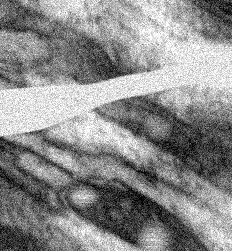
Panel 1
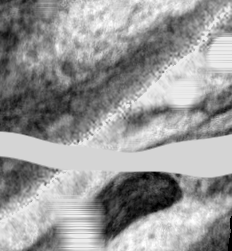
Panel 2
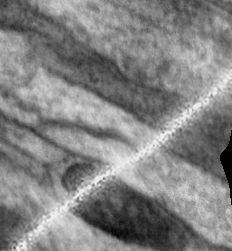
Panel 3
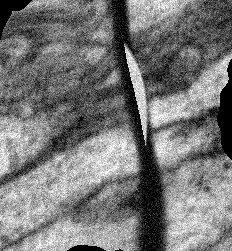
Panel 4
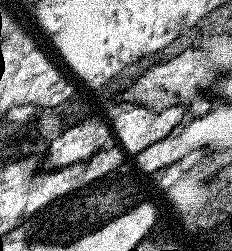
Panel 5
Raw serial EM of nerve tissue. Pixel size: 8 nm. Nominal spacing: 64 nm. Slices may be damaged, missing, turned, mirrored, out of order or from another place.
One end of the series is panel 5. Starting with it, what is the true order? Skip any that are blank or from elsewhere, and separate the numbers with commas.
5, 1, 3, 2, 4

